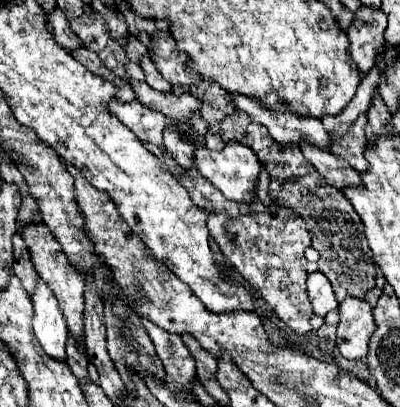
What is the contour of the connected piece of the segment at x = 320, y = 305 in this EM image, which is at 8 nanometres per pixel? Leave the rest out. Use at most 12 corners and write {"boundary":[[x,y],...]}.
{"boundary":[[319,271],[307,277],[313,311],[325,317],[339,305]]}

